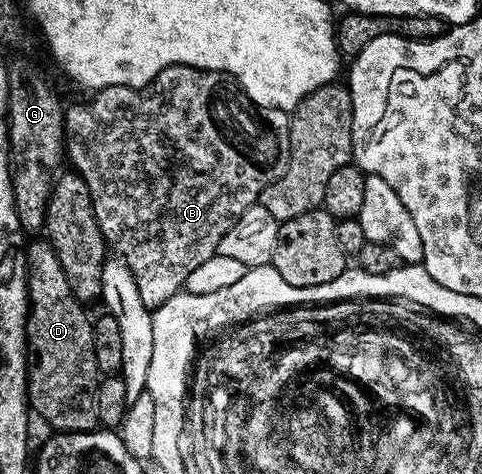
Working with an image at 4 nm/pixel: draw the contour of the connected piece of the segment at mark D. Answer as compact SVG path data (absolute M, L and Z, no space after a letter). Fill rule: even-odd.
M48 240L34 242L25 247L26 256L26 393L28 406L58 432L81 432L93 430L99 425L97 416L98 388L100 371L96 364L96 352L92 344L94 327L91 319L86 319L87 307L72 296L68 288L68 279L64 277L64 268L60 268L60 259Z

